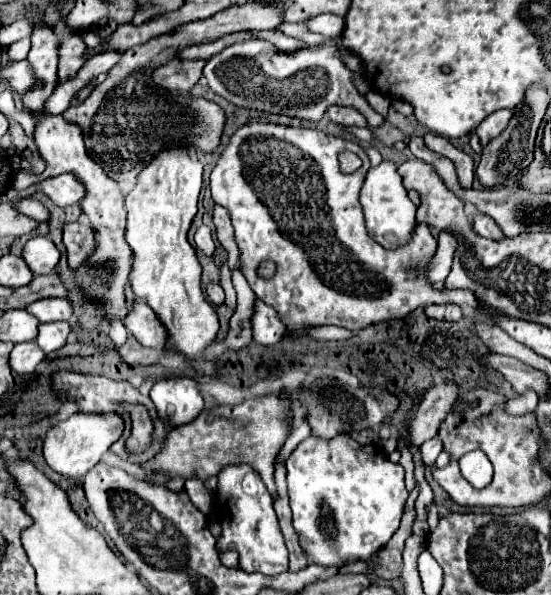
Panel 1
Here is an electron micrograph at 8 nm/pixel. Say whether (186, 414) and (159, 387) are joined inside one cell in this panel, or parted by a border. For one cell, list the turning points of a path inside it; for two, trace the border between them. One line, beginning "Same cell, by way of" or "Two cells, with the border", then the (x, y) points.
Same cell, by way of (183, 415), (179, 407)

